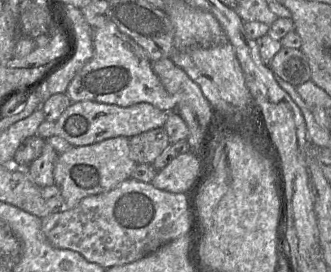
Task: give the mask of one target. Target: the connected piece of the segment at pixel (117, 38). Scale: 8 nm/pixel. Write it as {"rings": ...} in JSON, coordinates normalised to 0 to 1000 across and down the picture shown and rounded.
{"rings":[[[323,77],[281,114],[281,206],[233,265],[199,342],[218,375],[290,371],[384,393],[450,379],[495,412],[520,412],[535,364],[514,349],[459,254],[459,228],[399,140],[366,121],[347,85]]]}

